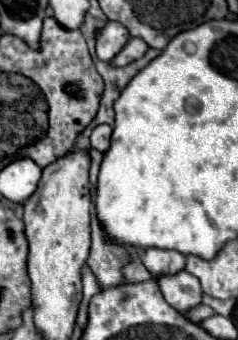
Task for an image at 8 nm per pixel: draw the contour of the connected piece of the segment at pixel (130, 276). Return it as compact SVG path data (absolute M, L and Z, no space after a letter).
M127 248L127 252L131 254L131 262L125 266L125 280L127 282L145 282L145 280L151 280L149 272L145 272L145 266L141 264L135 248Z

